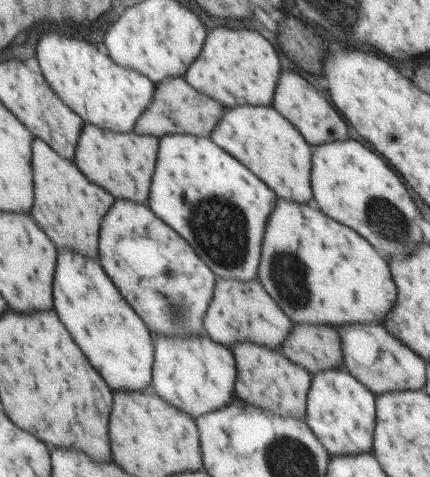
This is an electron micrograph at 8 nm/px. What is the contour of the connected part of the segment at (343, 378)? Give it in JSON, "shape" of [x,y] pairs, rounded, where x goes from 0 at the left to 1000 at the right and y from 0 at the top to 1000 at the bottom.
{"shape":[[[805,771],[749,776],[723,788],[721,822],[712,839],[716,897],[740,916],[767,956],[865,950],[870,943],[870,893],[874,893],[872,830],[814,784]]]}

